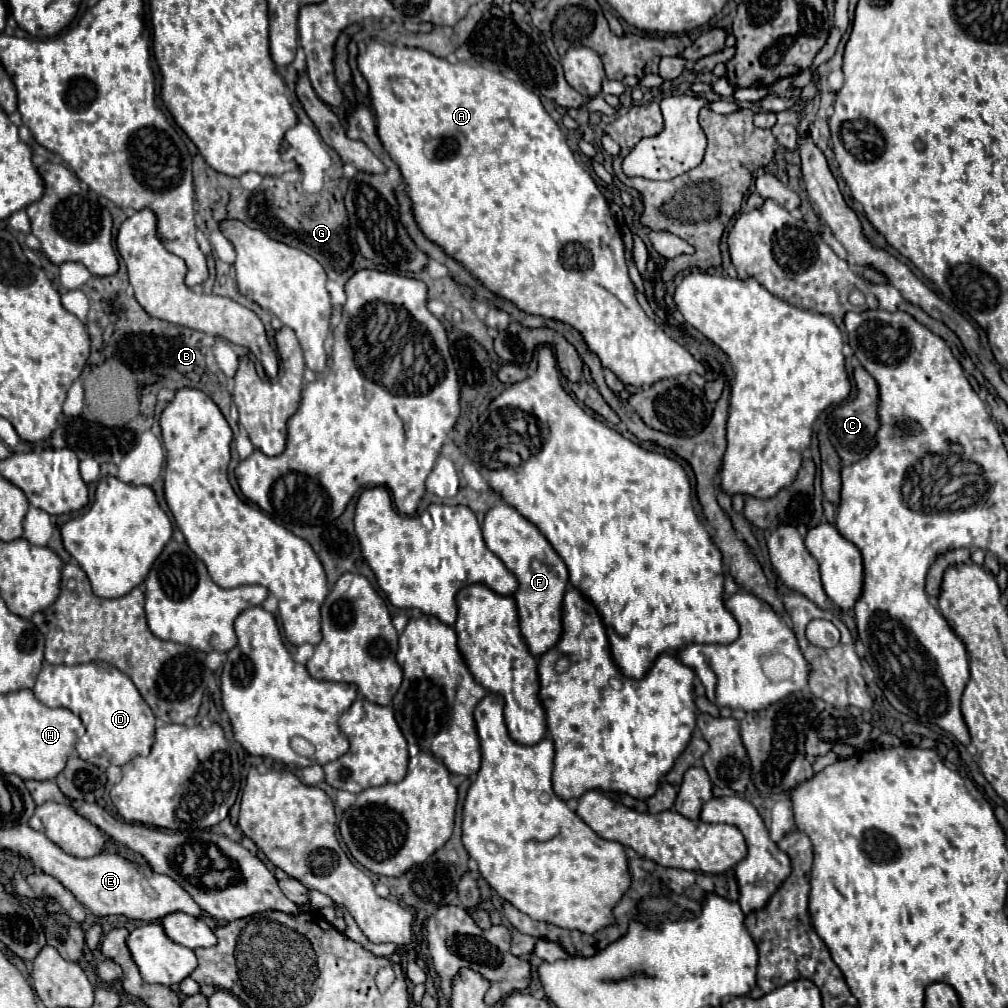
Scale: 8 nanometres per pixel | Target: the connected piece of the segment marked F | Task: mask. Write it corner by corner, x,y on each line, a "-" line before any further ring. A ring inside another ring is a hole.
500,502
488,510
482,522
484,542
494,552
504,566
516,576
518,590
514,592
514,600
518,606
520,632
532,656
542,656
550,650
560,634
562,634
562,596
568,584
568,570
562,558
554,552
550,542
540,534
540,530
530,524
524,516
520,516
512,506
-
498,506
498,508
496,508

